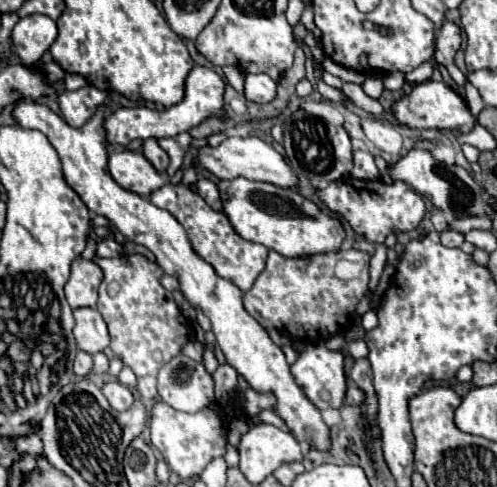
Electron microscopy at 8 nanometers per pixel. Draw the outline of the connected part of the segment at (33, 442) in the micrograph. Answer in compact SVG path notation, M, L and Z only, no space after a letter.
M35 433L23 435L16 439L16 451L20 456L41 455L43 453L43 443Z

